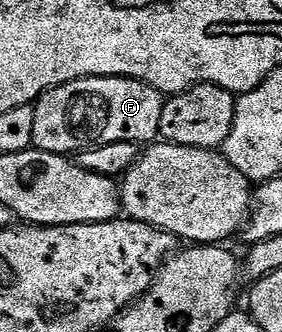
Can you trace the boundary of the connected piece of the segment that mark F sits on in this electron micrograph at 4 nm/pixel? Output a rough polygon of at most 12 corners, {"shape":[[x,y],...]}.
{"shape":[[129,76],[36,101],[33,148],[77,154],[158,139],[164,105]]}

